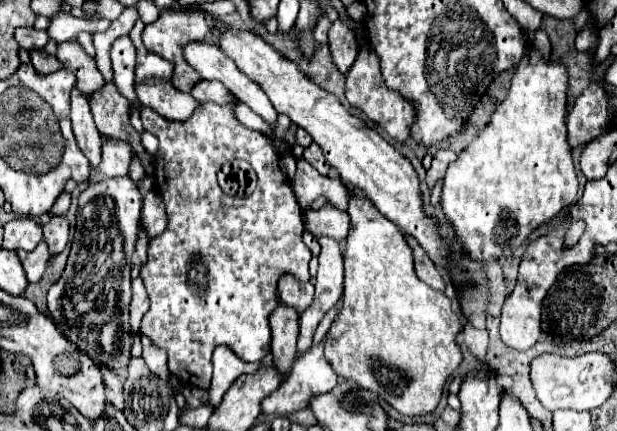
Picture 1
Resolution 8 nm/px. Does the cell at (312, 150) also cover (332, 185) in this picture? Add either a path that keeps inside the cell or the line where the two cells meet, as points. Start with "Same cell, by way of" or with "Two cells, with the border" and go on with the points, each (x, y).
Two cells, with the border (314, 168), (322, 176), (327, 176), (329, 174), (332, 174), (333, 172)

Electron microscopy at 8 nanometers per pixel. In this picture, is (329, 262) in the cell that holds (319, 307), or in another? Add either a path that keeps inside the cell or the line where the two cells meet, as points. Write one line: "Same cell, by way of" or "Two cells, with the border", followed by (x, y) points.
Same cell, by way of (333, 296)

